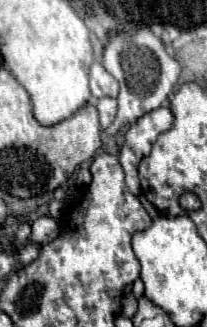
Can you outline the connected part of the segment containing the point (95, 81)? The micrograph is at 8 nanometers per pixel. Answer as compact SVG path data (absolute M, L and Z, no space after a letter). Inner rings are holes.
M94 62L90 68L90 90L96 98L102 96L110 96L116 98L118 96L118 82L114 80L112 74L108 74L100 62Z

